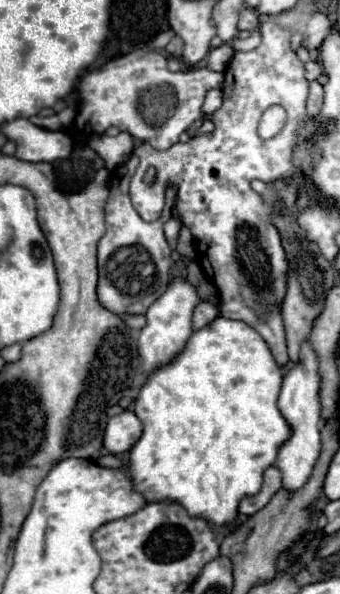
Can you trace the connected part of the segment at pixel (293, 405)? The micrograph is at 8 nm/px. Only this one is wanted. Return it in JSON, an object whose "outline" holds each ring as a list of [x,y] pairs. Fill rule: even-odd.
{"outline":[[[305,340],[301,344],[299,362],[295,362],[293,368],[285,374],[281,394],[279,394],[279,410],[293,428],[291,438],[281,446],[279,456],[277,456],[277,464],[275,464],[283,474],[283,488],[287,488],[287,490],[297,490],[307,482],[307,478],[309,478],[309,474],[313,470],[313,464],[317,462],[319,452],[321,452],[321,438],[319,438],[321,402],[319,402],[319,390],[321,390],[319,356],[315,354],[313,346]]]}

